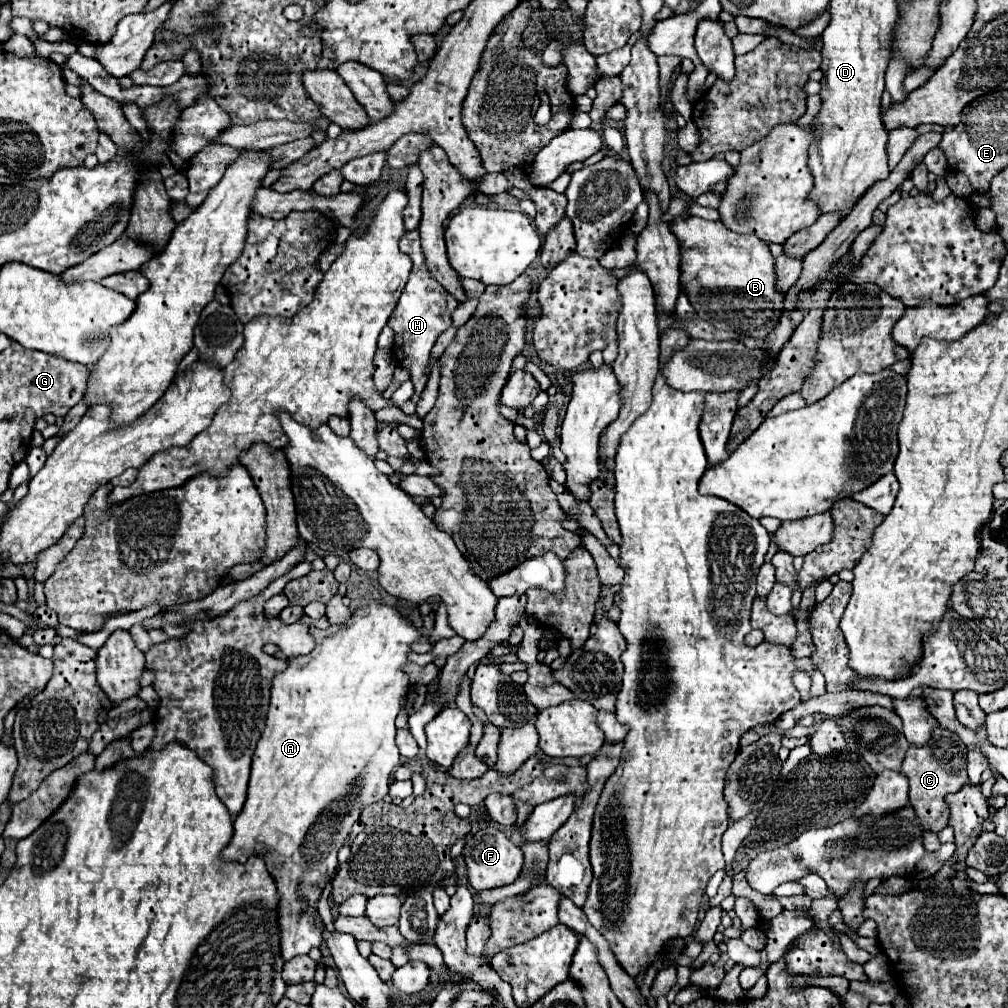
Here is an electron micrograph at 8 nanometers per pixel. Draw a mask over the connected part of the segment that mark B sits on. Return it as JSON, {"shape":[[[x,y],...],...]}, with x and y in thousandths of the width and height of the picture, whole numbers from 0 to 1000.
{"shape":[[[672,216],[666,230],[676,240],[676,282],[693,315],[713,327],[759,337],[775,315],[779,290],[771,286],[769,256],[763,244],[747,232],[731,232],[717,220]]]}

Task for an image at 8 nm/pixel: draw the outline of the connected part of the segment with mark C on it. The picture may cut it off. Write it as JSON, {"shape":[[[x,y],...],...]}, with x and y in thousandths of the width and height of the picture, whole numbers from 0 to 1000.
{"shape":[[[934,718],[926,722],[926,730],[918,740],[906,740],[906,738],[902,740],[894,766],[902,772],[902,796],[908,802],[908,808],[918,823],[932,825],[939,819],[941,802],[938,798],[938,790],[941,786],[949,786],[959,776],[957,750],[959,750],[959,740],[953,736],[953,732],[947,726],[934,722]]]}

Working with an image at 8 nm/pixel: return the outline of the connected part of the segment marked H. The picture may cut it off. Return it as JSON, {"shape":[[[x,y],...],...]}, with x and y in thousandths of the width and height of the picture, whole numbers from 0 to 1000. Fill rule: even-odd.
{"shape":[[[414,228],[404,230],[398,236],[398,250],[402,250],[410,258],[410,266],[408,266],[406,280],[394,300],[394,306],[390,308],[390,312],[386,315],[386,323],[392,329],[392,341],[388,347],[390,347],[390,353],[394,355],[396,363],[406,367],[408,379],[412,381],[412,389],[418,391],[426,377],[424,363],[428,359],[428,345],[430,345],[434,333],[449,321],[447,310],[455,303],[455,300],[441,286],[438,286],[438,282],[434,282],[434,278],[428,274],[428,270],[422,262],[422,254],[420,254],[420,246],[418,246]]]}

